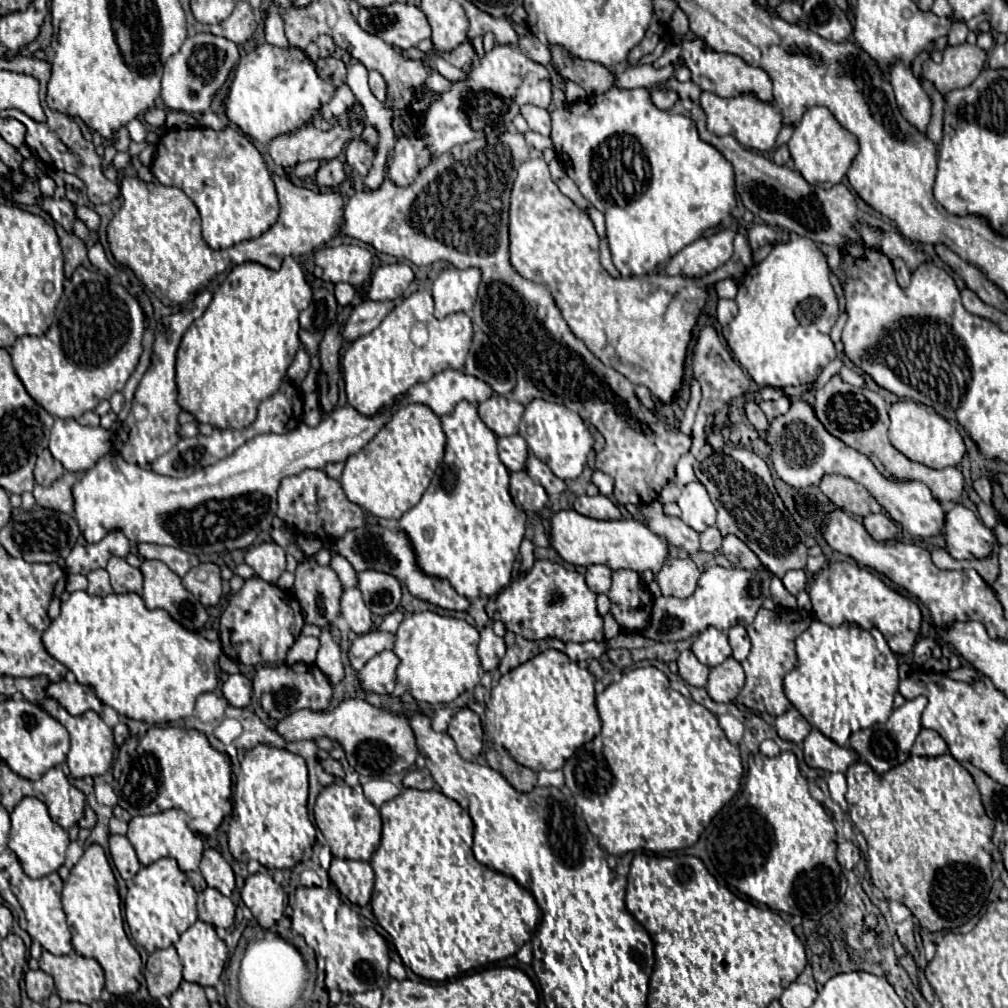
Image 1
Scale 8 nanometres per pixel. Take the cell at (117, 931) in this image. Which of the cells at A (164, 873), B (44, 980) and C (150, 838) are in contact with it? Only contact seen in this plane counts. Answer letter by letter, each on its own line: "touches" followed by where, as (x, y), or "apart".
A: touches (122, 911)
B: apart
C: apart

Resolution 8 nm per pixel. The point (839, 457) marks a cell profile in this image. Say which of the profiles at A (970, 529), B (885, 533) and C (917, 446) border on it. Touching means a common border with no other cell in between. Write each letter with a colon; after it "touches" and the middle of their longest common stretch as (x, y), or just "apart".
A: touches (943, 521)
B: touches (891, 518)
C: apart

